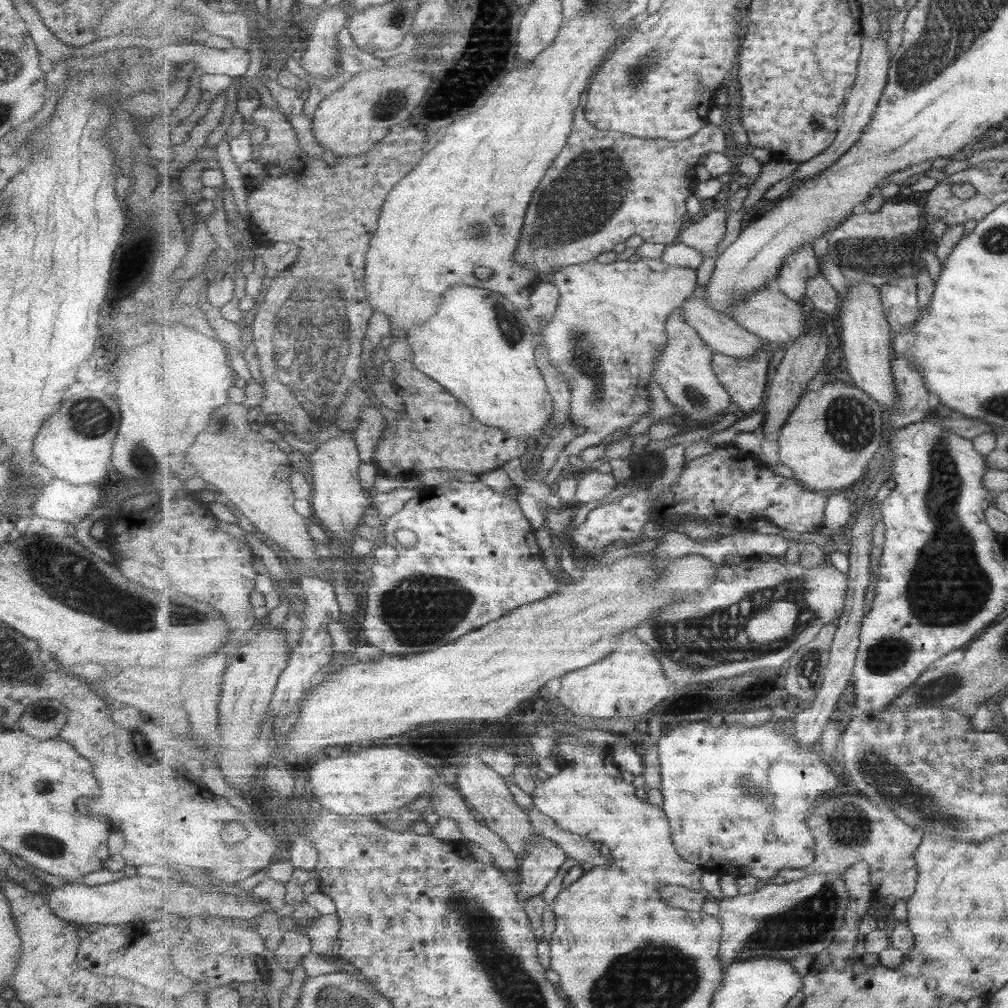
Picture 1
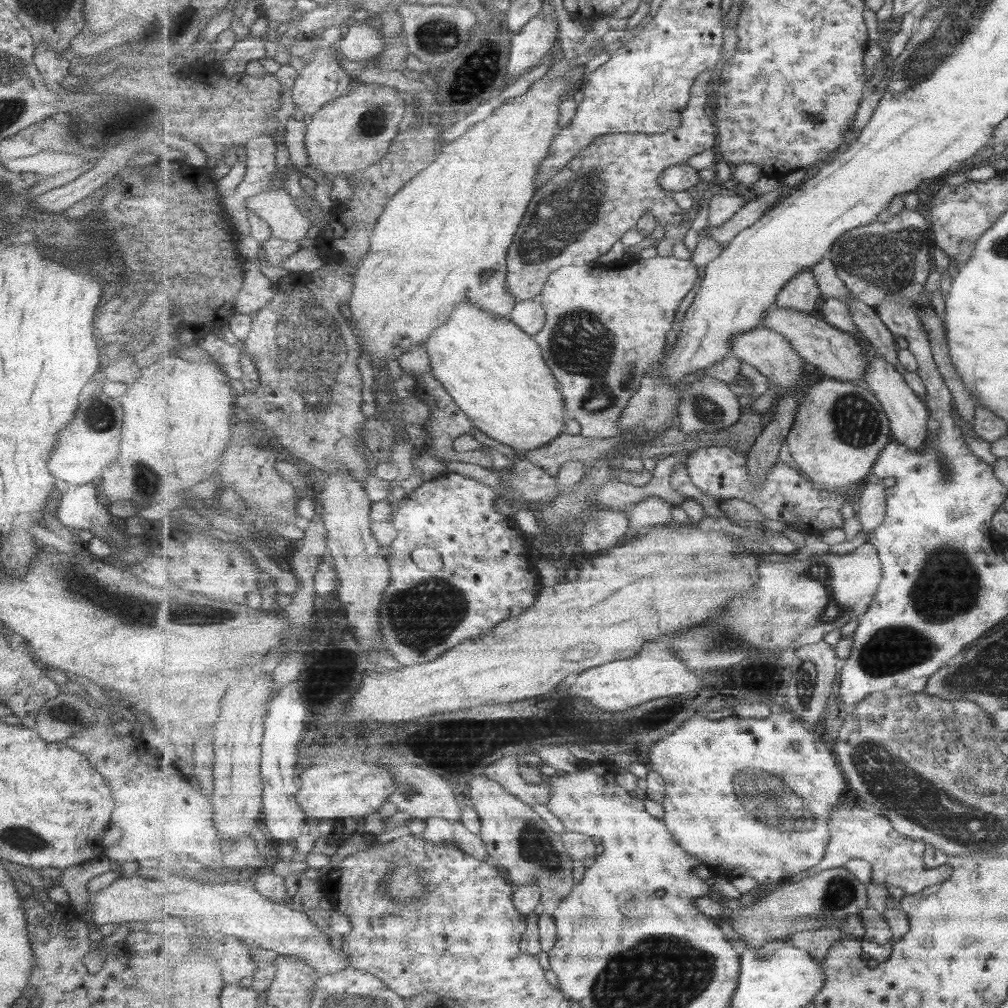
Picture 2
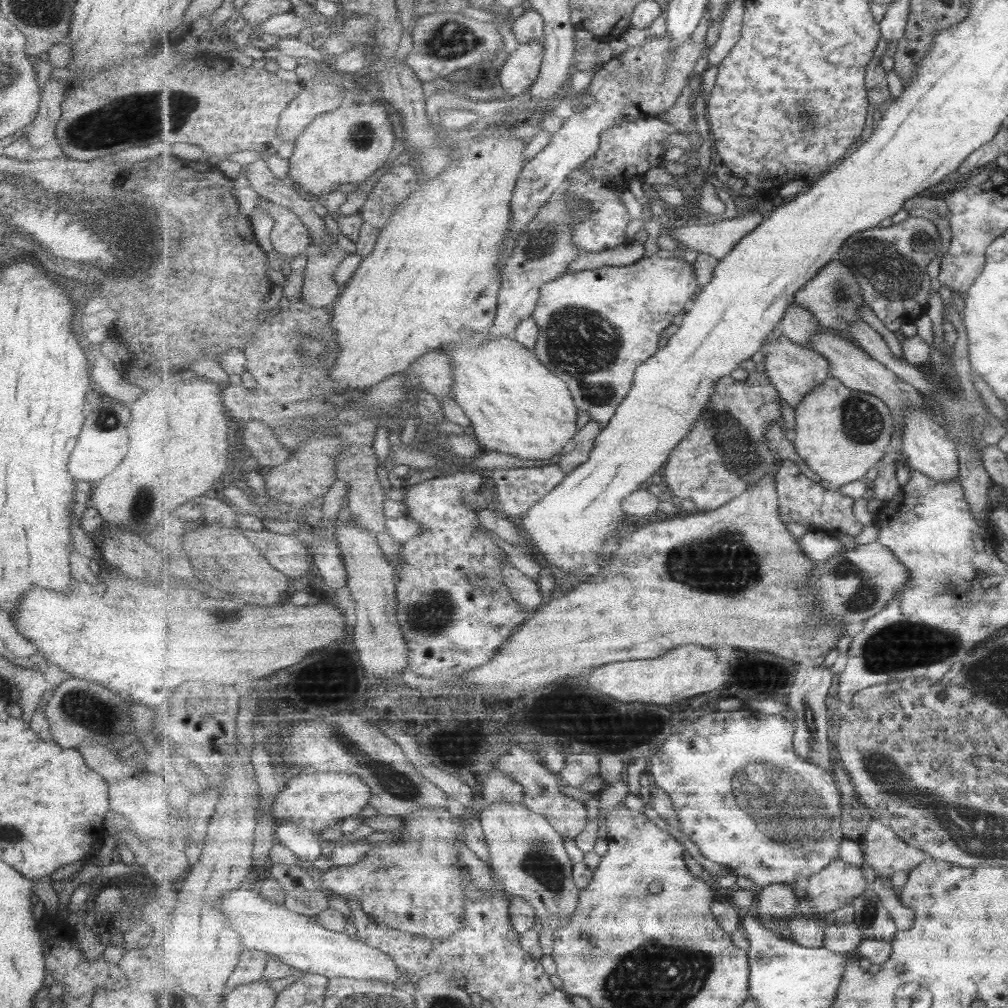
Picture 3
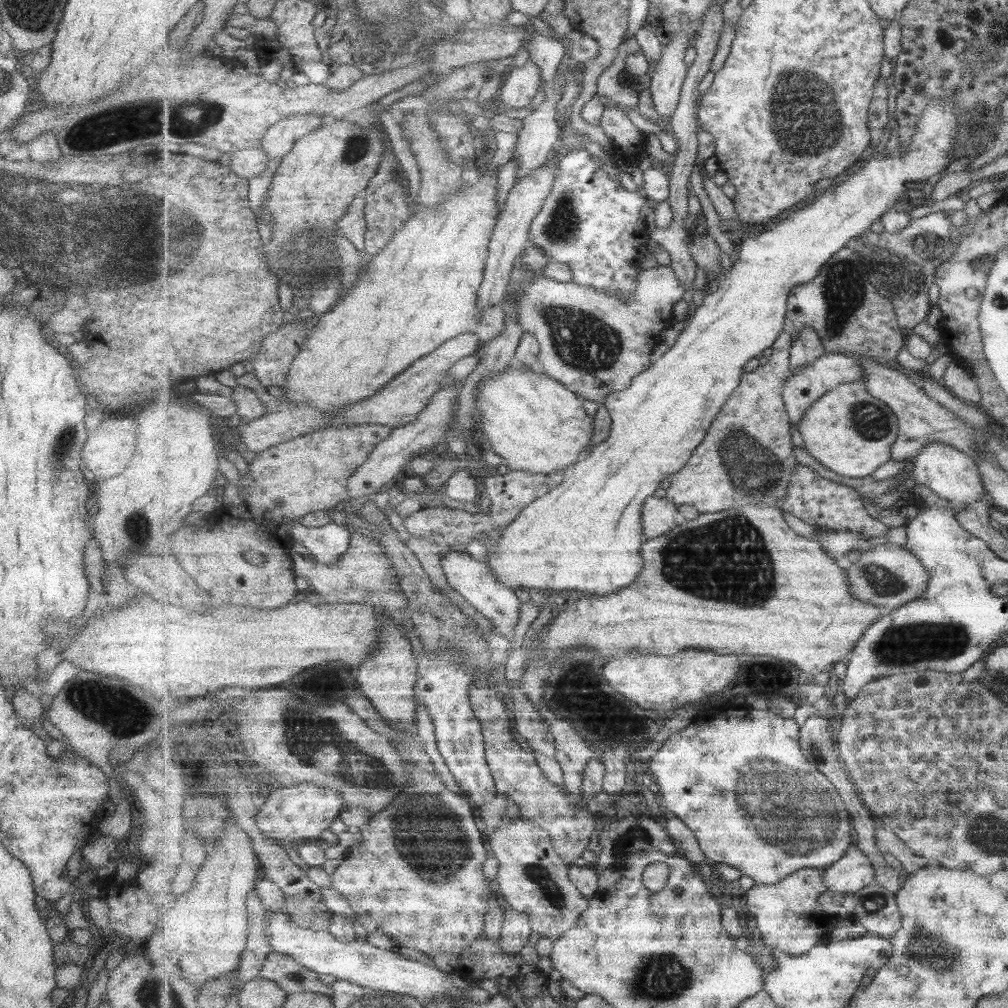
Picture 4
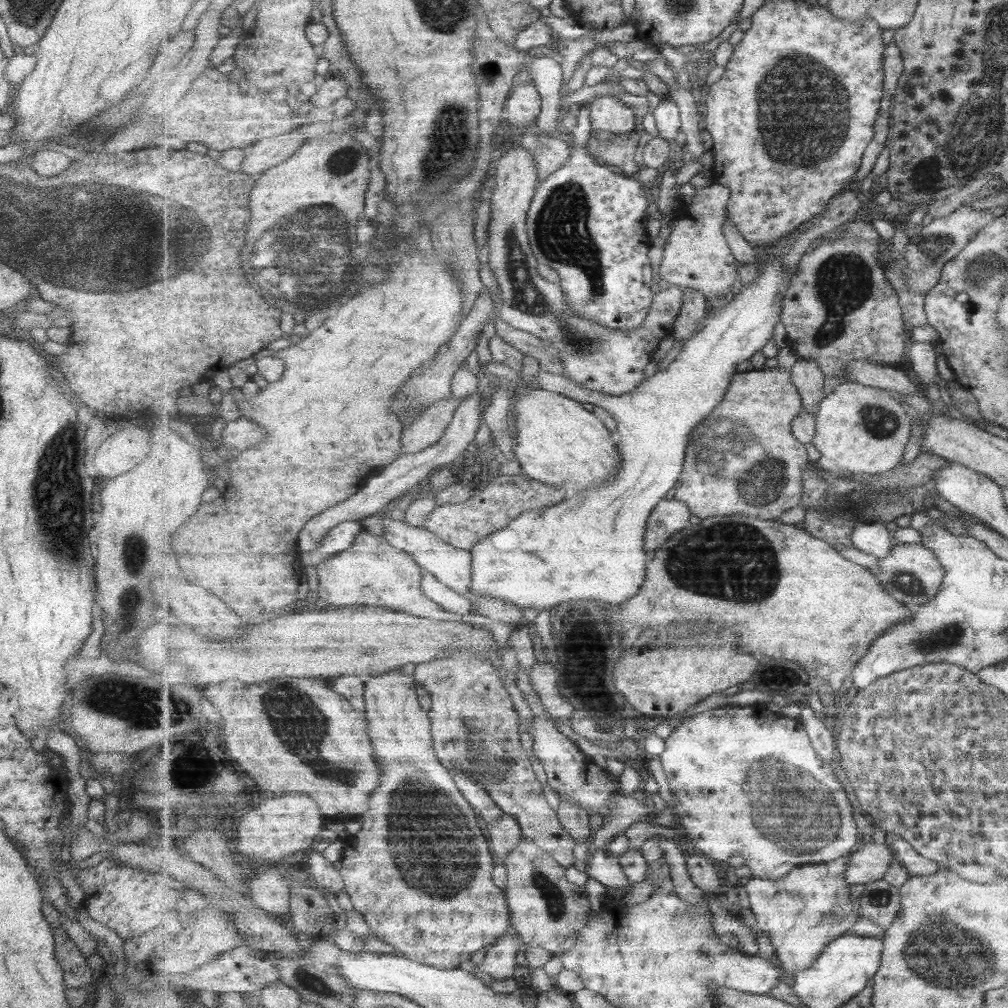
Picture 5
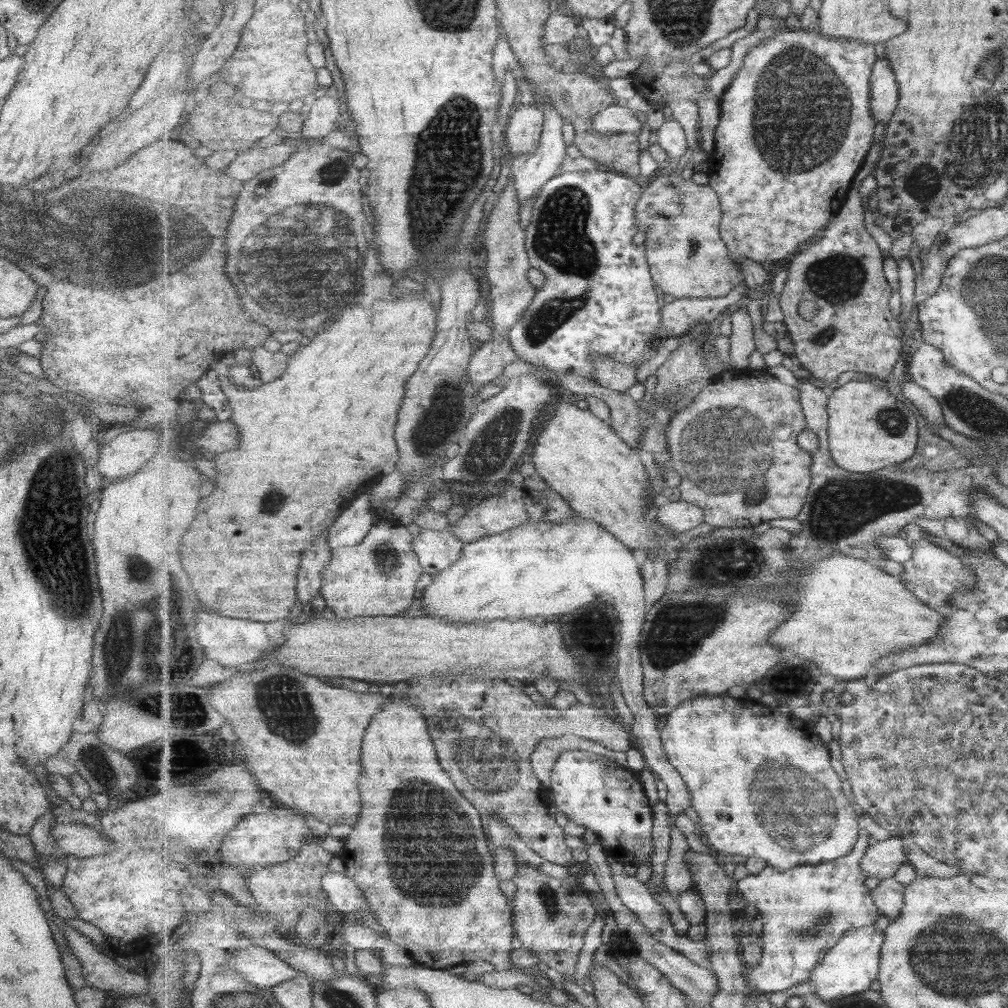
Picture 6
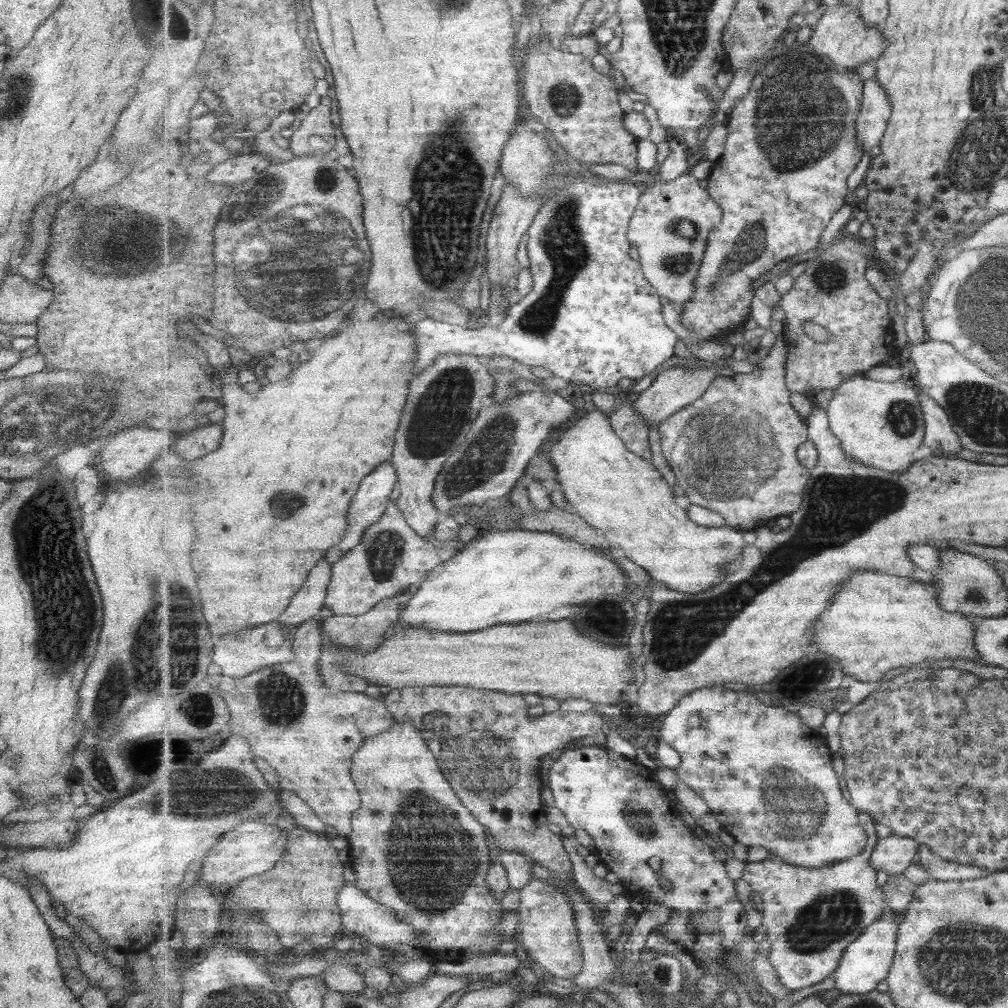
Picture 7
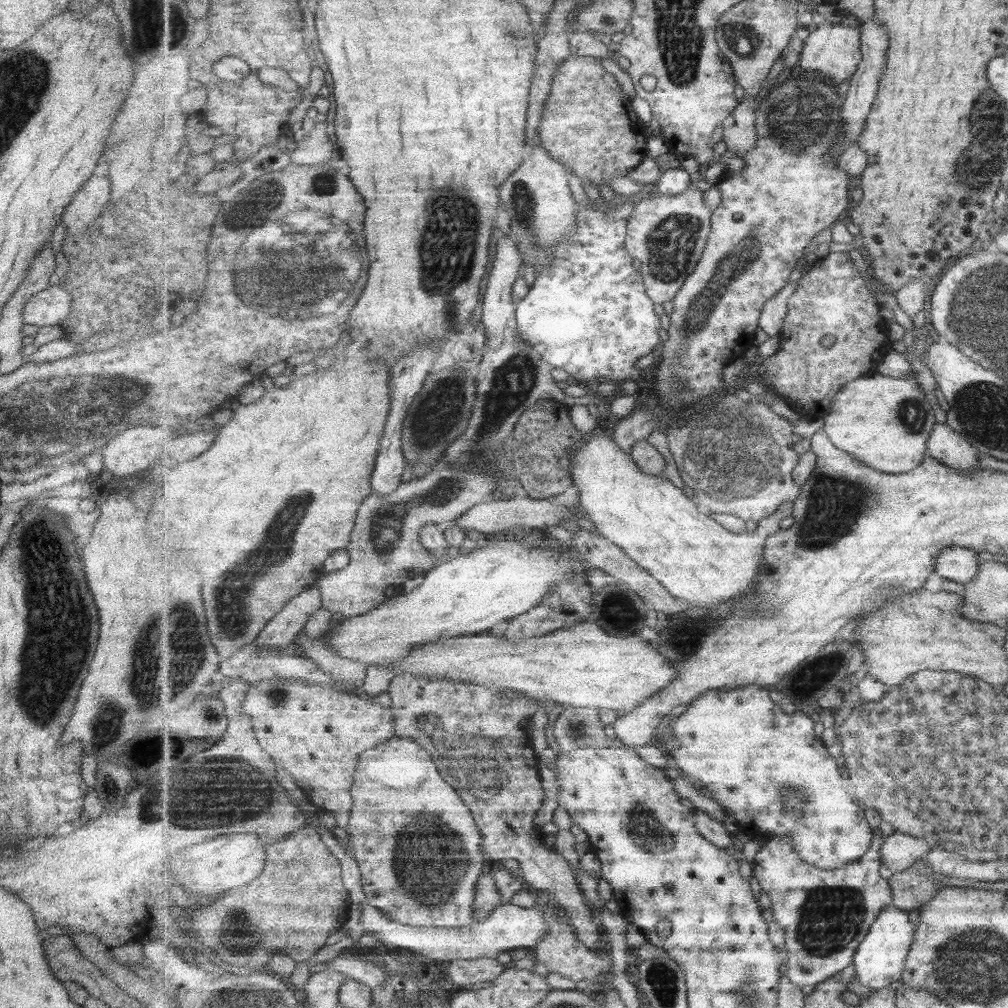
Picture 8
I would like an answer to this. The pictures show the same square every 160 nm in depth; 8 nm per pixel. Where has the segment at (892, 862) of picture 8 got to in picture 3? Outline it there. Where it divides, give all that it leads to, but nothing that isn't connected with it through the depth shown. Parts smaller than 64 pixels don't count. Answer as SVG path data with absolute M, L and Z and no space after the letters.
M841 858L809 877L805 899L799 901L798 917L816 917L815 912L835 912L861 896L868 887L861 867Z

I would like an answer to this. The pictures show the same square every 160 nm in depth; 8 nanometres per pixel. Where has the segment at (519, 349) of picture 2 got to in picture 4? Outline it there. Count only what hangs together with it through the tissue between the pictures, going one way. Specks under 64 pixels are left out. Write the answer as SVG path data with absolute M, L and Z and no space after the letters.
M515 358L510 367L500 374L486 378L479 387L478 407L480 408L480 427L484 433L476 433L480 444L493 450L504 459L505 464L513 470L528 470L535 474L549 474L554 470L565 470L575 464L579 456L591 445L594 434L594 417L589 416L583 408L583 398L573 392L562 381L541 373L539 370L526 368Z

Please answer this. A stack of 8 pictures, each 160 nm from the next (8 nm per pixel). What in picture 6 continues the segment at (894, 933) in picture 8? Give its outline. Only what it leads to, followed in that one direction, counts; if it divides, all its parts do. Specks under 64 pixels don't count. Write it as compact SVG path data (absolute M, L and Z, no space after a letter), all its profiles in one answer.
M873 925L855 929L843 936L839 944L827 953L823 962L812 973L811 981L816 986L815 994L824 1001L831 1002L869 990L871 984L878 980L884 942L886 942L886 934L879 928L873 928Z

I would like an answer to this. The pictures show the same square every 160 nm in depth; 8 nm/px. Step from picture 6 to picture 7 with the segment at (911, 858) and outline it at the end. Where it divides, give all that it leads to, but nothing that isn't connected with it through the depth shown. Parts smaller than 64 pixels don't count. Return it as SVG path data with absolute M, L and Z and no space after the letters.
M920 843L916 862L924 866L924 869L931 873L932 878L937 880L969 880L989 874L987 870L981 870L981 868L973 868L973 866L943 860L943 857L933 852L930 846L922 843Z

